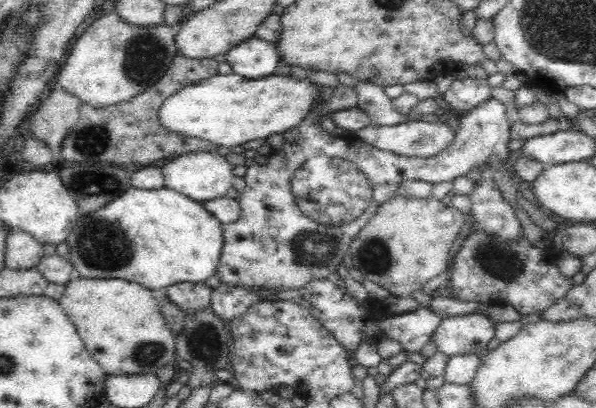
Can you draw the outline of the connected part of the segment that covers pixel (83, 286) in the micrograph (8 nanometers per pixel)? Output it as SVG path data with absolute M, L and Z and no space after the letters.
M73 276L66 283L65 293L58 299L67 317L74 323L85 347L108 375L145 375L158 373L170 361L174 361L175 334L164 320L154 290L139 287L137 282L125 279L93 279Z

